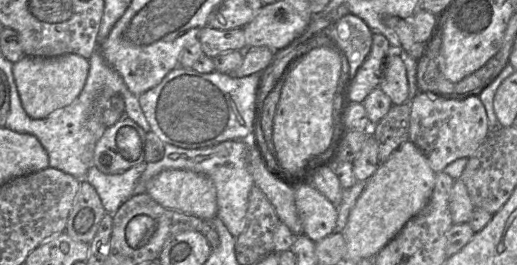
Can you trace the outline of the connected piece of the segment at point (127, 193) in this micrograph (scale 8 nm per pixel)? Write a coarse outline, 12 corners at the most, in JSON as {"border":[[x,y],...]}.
{"border":[[146,164],[120,174],[92,165],[84,179],[114,217],[136,195]]}

